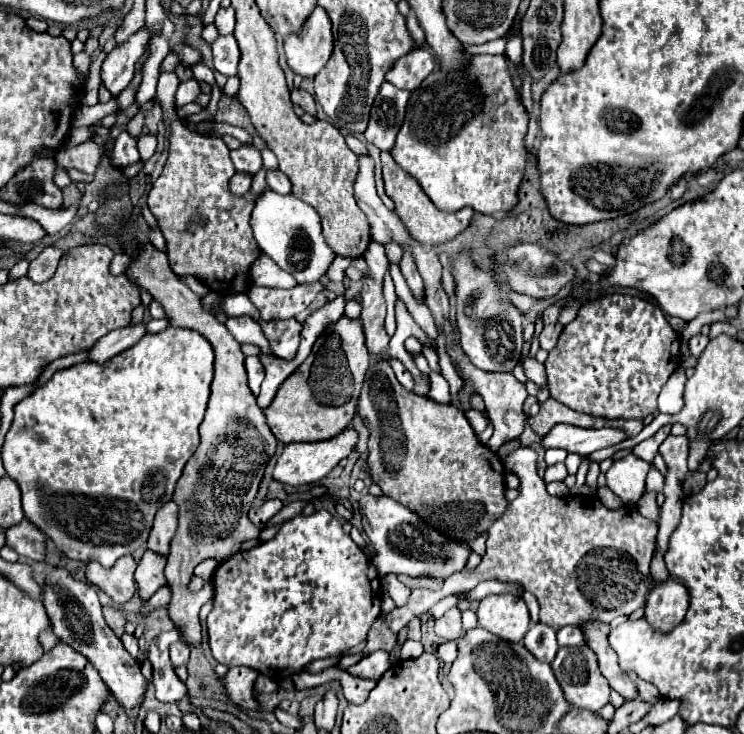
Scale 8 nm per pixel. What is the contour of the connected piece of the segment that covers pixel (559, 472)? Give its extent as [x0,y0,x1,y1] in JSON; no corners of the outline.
[545,464,567,482]

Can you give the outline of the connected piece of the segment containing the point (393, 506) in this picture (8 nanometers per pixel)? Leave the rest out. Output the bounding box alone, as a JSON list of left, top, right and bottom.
[359,494,469,580]

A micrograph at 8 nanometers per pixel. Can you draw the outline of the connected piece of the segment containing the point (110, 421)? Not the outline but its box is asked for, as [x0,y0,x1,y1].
[1,328,213,568]

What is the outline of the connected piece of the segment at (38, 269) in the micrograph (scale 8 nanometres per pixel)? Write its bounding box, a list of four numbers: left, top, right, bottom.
[27,246,63,282]

